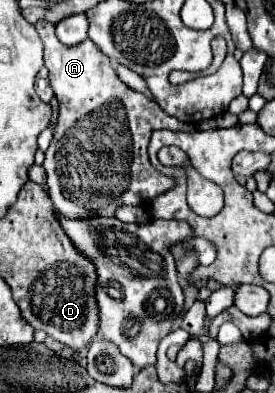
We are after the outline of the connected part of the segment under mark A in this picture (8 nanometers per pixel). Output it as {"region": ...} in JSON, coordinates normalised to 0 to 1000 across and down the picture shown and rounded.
{"region":[[[167,53],[131,59],[131,76],[160,107],[160,168],[182,178],[182,214],[196,239],[218,260],[218,295],[196,331],[196,356],[167,382],[160,433],[167,433],[167,468],[182,478],[182,509],[211,539],[247,555],[327,555],[327,550],[415,550],[422,524],[444,519],[538,519],[560,499],[618,483],[633,458],[567,438],[538,407],[538,361],[560,331],[655,331],[698,336],[713,331],[698,316],[669,316],[633,295],[589,285],[589,275],[538,254],[524,239],[473,229],[407,173],[407,158],[335,102],[305,102],[276,112],[276,122],[233,122],[204,97],[204,66]]]}

